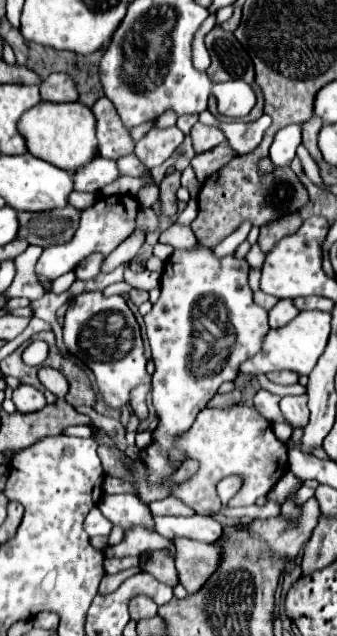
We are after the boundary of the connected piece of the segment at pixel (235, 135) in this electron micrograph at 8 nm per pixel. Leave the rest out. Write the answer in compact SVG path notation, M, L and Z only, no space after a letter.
M203 111L199 115L199 121L205 125L218 127L228 143L232 145L232 149L236 149L240 155L248 155L252 153L260 141L264 131L270 127L272 119L268 115L262 115L258 121L254 123L242 123L242 121L232 121L232 123L224 123L218 121L216 117L212 117L209 111Z

